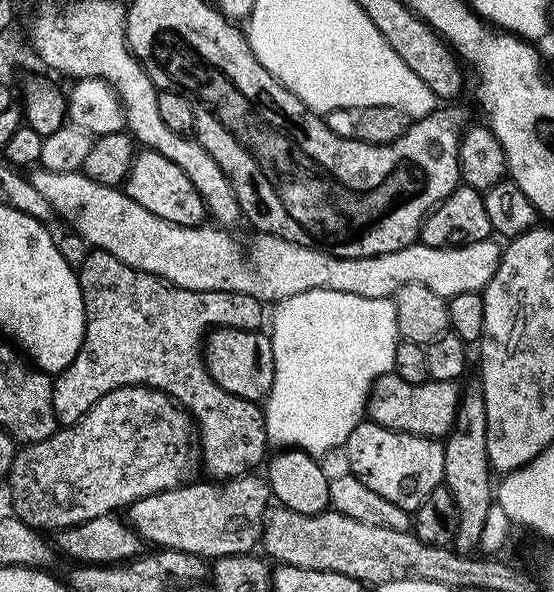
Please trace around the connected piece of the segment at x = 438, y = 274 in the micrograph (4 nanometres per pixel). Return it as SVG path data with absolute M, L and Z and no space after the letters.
M36 169L31 172L30 178L34 189L38 189L42 197L46 197L55 214L61 214L68 221L74 217L75 234L87 240L91 248L106 251L123 264L156 275L180 288L194 289L195 292L246 293L247 296L252 296L266 305L289 299L298 293L316 290L352 292L355 296L385 299L393 296L403 284L412 283L426 285L426 289L434 289L434 293L450 300L458 293L483 292L500 264L502 247L501 244L496 244L497 240L492 237L479 239L473 243L461 243L458 247L428 247L417 241L406 249L374 258L336 258L324 251L286 241L285 238L260 233L255 236L250 251L244 257L241 245L229 230L214 225L190 227L163 221L130 198L120 187L102 185L84 174L83 170L54 173Z

